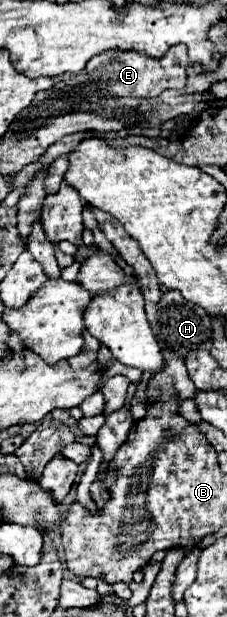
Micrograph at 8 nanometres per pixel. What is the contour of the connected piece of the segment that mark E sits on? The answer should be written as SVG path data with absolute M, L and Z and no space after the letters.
M172 46L168 54L160 60L148 58L140 52L124 52L124 50L108 50L104 54L94 56L88 66L86 74L92 82L100 88L116 94L116 96L136 96L136 98L150 98L160 96L168 88L184 88L186 86L186 68L190 66L186 46Z

